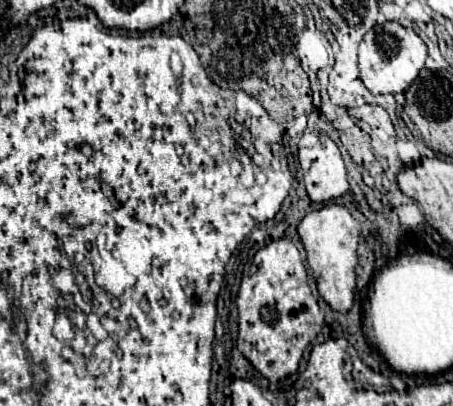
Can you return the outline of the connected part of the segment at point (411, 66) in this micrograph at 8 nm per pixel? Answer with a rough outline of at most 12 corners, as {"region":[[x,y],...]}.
{"region":[[397,22],[365,34],[361,80],[399,94],[425,68],[427,46]]}

